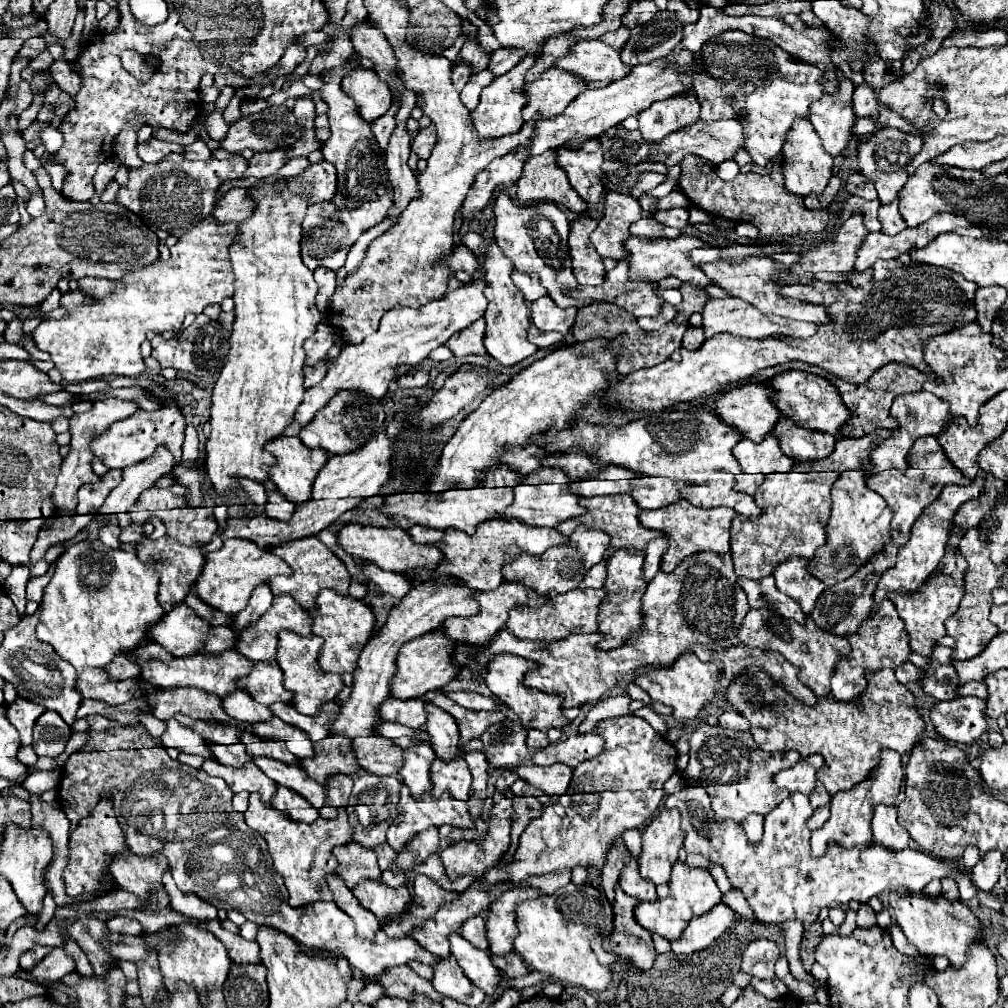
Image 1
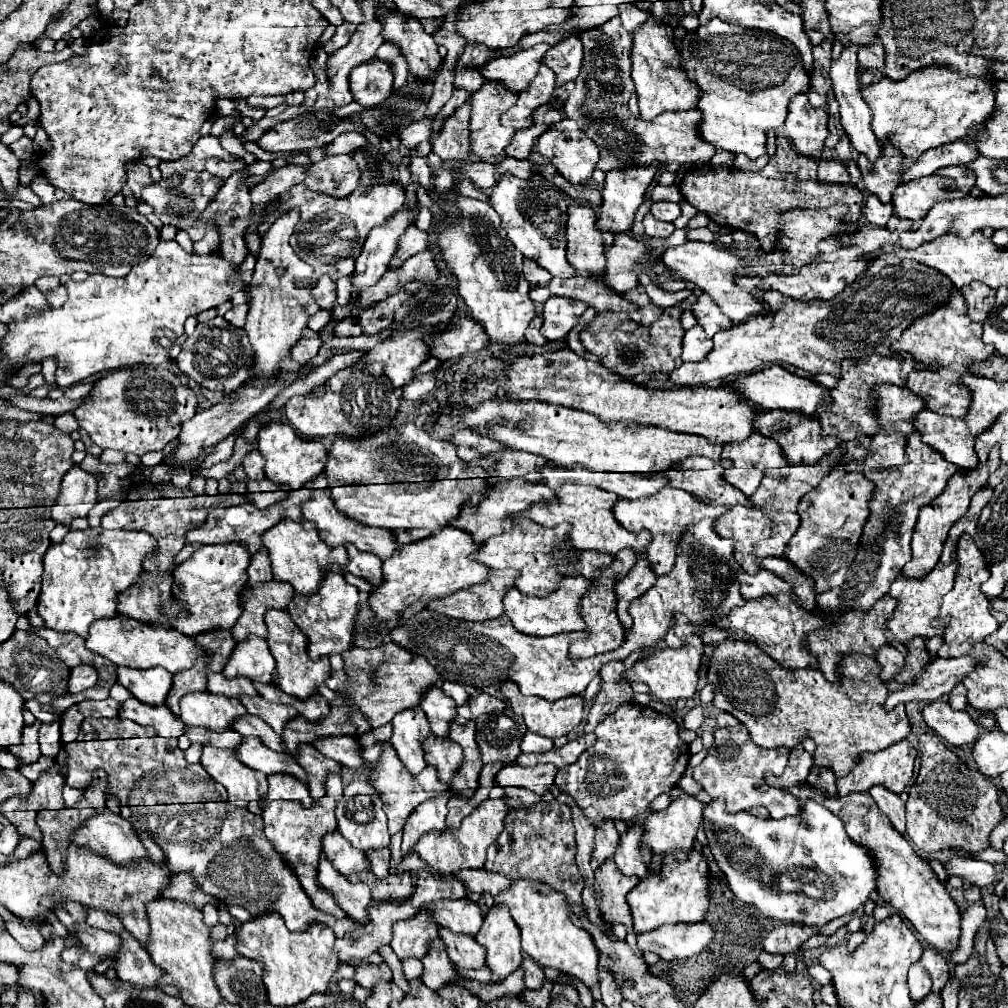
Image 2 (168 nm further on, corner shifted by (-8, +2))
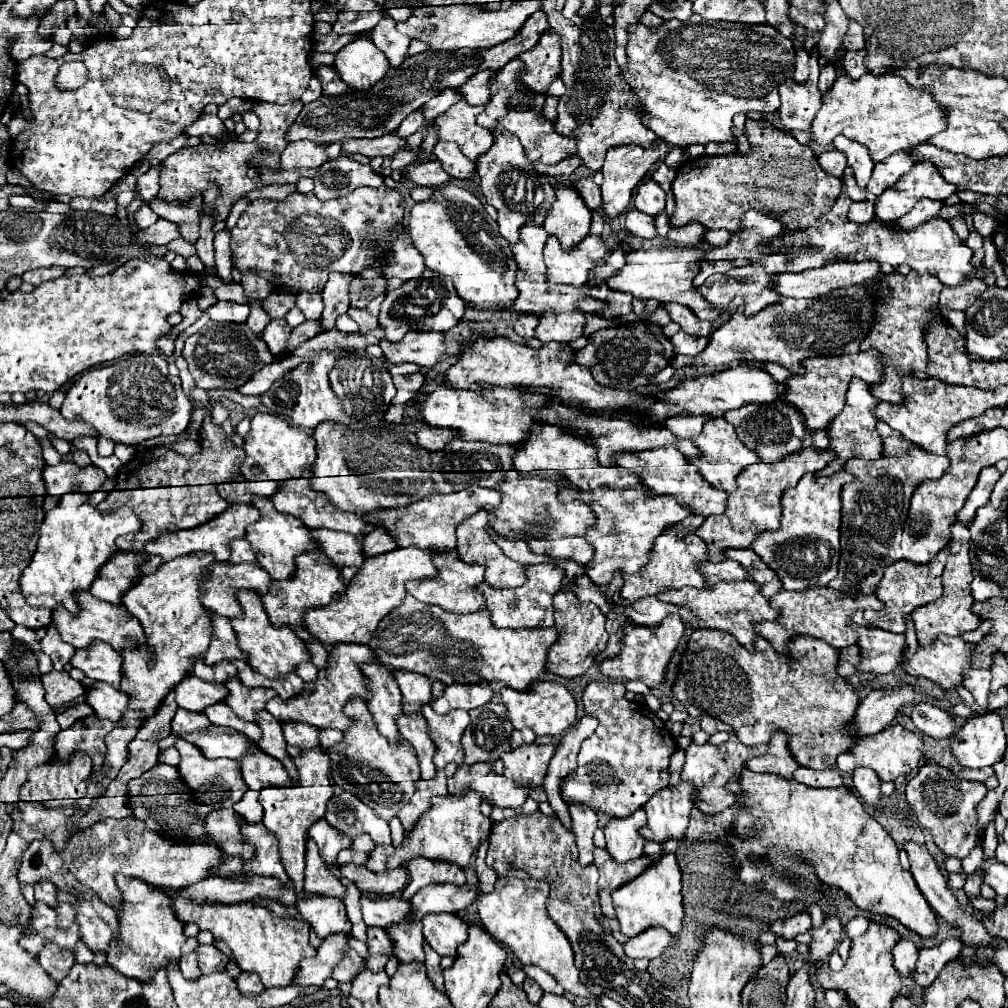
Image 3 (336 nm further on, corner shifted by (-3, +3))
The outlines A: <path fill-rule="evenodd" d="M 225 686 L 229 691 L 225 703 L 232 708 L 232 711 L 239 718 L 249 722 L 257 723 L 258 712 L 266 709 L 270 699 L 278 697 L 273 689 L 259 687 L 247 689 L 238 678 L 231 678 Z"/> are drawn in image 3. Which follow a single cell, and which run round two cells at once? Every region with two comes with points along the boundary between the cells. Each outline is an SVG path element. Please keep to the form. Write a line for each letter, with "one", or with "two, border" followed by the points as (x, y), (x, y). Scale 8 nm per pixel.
A: one

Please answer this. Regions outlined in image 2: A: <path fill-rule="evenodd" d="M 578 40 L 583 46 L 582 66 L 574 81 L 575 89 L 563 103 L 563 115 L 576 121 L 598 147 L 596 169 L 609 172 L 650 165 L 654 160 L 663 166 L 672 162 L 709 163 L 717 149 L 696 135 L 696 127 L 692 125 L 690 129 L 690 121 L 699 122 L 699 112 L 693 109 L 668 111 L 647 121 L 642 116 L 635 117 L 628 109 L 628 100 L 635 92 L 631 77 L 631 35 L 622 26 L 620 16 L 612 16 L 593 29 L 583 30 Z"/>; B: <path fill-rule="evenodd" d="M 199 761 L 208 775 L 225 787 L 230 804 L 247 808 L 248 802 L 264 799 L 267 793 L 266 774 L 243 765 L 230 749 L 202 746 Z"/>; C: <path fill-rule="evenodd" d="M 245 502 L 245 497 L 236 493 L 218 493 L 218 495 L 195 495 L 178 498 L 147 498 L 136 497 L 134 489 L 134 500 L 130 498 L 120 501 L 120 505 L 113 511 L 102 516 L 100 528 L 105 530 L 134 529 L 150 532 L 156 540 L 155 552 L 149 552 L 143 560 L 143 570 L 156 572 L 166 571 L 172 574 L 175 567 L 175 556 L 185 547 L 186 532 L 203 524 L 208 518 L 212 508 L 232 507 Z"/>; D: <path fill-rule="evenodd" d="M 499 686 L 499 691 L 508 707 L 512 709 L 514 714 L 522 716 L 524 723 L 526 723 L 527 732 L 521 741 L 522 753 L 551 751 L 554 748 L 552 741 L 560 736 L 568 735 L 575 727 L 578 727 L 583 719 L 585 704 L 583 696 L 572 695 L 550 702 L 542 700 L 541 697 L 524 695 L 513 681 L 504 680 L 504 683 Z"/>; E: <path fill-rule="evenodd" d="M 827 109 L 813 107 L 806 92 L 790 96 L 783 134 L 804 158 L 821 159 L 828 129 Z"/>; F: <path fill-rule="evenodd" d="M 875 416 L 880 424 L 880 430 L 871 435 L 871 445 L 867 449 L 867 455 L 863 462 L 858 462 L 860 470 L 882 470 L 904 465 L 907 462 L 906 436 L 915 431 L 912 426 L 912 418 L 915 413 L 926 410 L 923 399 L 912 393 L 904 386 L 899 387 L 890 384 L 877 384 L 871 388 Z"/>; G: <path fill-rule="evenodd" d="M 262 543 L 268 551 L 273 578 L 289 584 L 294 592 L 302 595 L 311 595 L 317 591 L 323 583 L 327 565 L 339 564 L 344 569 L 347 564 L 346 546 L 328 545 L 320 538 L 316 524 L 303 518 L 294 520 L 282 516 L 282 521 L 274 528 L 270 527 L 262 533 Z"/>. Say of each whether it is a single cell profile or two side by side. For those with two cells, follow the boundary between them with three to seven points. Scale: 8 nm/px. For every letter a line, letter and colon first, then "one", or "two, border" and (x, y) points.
A: one
B: one
C: one
D: two, border (527, 732), (536, 732), (552, 740)
E: one
F: one
G: one

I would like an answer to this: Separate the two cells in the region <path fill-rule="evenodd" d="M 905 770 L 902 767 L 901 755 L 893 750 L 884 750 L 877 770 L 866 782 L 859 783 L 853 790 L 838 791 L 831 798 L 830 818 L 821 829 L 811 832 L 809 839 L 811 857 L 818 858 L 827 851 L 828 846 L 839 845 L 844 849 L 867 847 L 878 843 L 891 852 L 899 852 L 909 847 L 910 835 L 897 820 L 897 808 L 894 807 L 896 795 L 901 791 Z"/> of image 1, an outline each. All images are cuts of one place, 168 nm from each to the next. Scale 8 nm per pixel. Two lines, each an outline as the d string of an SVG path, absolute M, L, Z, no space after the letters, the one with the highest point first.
M893 750L882 751L877 770L870 775L866 782L859 783L853 790L842 790L833 795L829 804L830 818L821 829L811 832L809 839L811 857L821 857L827 851L827 847L833 846L833 844L844 849L852 849L867 847L874 843L874 835L871 829L874 807L877 805L894 806L896 795L901 792L900 788L904 782L904 776L905 770L902 767L901 755Z
M877 805L871 822L874 842L891 852L899 852L909 847L910 835L897 820L897 808Z

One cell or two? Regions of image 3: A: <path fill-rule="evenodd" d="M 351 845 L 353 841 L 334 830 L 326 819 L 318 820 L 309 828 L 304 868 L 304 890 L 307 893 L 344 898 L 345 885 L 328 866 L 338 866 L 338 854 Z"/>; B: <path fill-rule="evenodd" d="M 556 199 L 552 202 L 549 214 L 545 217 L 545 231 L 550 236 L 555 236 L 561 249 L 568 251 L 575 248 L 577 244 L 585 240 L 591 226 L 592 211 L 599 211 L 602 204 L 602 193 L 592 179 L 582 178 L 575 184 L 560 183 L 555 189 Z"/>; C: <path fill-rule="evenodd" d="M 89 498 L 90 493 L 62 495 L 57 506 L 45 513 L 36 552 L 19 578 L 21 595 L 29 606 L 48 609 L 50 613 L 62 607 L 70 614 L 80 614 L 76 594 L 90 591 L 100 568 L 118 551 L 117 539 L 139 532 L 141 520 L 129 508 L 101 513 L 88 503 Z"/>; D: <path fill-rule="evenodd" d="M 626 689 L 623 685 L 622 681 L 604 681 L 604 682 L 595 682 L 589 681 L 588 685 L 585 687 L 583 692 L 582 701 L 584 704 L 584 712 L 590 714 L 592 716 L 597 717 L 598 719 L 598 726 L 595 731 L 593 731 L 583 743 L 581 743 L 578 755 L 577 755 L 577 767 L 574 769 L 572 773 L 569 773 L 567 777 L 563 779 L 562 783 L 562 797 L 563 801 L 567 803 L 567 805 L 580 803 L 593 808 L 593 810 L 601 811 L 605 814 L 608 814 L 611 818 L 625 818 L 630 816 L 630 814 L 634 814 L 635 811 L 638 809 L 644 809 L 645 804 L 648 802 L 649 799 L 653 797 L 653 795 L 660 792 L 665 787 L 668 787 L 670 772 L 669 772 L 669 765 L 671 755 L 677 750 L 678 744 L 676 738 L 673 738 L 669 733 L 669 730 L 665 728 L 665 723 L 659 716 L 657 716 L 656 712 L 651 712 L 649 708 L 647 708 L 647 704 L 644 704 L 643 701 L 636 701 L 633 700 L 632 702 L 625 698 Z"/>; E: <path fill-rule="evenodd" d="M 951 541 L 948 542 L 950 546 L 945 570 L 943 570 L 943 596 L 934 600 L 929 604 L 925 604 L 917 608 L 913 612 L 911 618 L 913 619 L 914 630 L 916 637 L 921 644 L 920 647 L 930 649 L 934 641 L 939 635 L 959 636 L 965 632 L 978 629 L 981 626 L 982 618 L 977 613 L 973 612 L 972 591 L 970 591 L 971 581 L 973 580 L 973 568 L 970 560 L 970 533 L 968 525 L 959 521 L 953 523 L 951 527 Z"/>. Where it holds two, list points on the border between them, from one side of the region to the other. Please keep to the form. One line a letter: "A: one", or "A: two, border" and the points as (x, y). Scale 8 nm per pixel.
A: two, border (308, 839), (311, 838), (313, 840), (321, 859), (328, 865)
B: two, border (571, 184), (581, 198), (591, 211)
C: one
D: one
E: one

